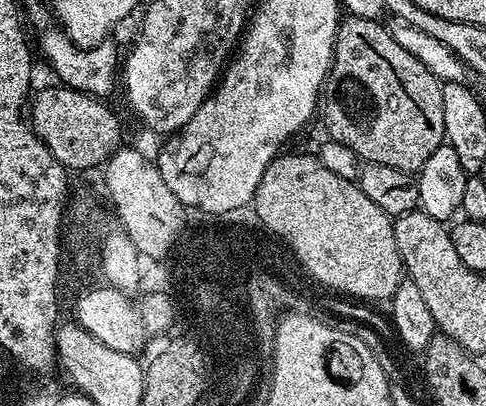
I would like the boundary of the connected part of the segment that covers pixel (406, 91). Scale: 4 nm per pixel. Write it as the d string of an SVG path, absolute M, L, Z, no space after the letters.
M344 16L339 23L339 30L335 36L335 53L331 57L331 69L327 72L327 80L324 81L321 90L321 117L323 113L323 125L327 128L326 136L337 143L345 143L356 153L363 163L381 163L385 167L397 167L401 171L412 175L418 174L421 167L425 167L425 159L437 151L439 145L444 144L445 138L445 114L441 107L441 91L443 85L440 80L426 69L425 65L414 58L409 51L401 47L393 35L390 34L388 26L380 23L378 20L369 18L357 18L354 16Z

